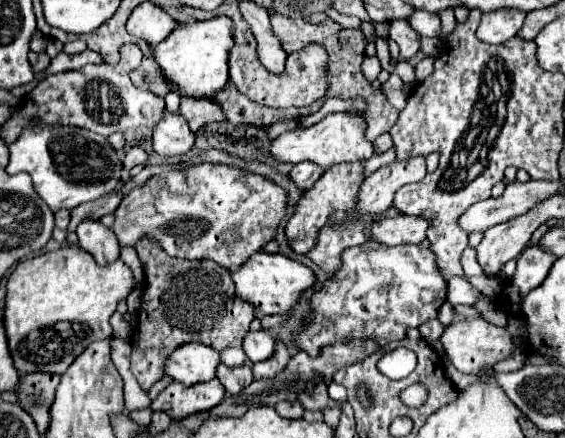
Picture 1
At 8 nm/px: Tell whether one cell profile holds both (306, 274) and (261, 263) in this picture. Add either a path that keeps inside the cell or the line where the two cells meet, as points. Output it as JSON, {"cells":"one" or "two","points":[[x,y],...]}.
{"cells":"one","points":[[282,273]]}

